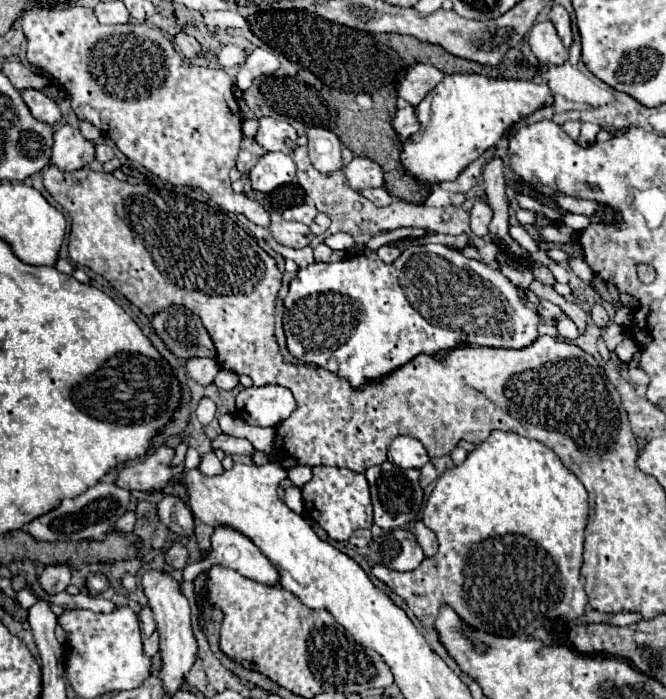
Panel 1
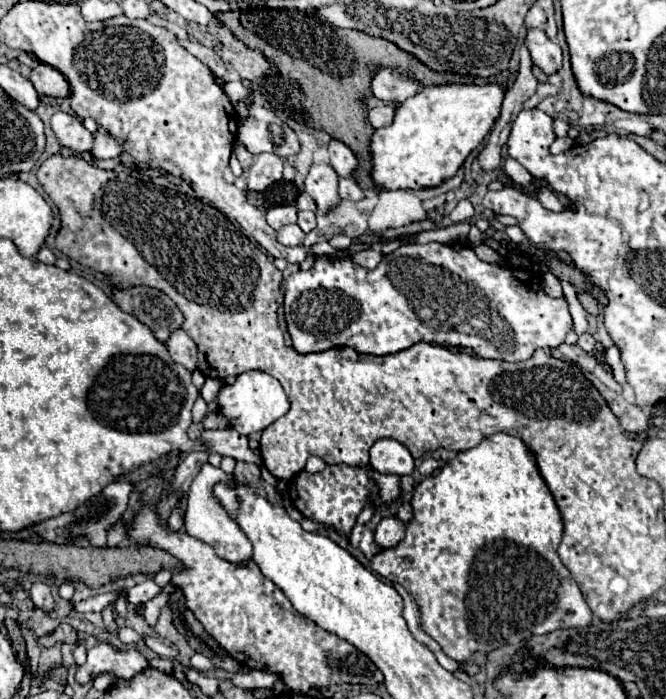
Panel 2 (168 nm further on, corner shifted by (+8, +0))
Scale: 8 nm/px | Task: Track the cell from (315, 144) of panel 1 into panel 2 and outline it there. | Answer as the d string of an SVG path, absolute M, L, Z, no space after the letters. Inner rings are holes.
M312 165L306 177L306 191L318 205L318 211L330 211L340 201L338 175L330 165Z

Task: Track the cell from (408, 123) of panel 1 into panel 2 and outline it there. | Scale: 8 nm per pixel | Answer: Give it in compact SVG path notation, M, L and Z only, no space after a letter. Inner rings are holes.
M380 105L380 107L374 107L368 111L368 121L374 129L380 129L380 127L386 127L392 123L394 119L394 107L392 105Z

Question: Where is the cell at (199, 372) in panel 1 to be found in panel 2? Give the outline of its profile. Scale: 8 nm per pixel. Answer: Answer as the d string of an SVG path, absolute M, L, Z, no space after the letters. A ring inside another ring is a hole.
M180 329L180 331L174 331L168 339L168 351L170 351L170 357L180 363L182 367L186 367L188 371L194 371L198 367L198 349L196 349L196 343Z

